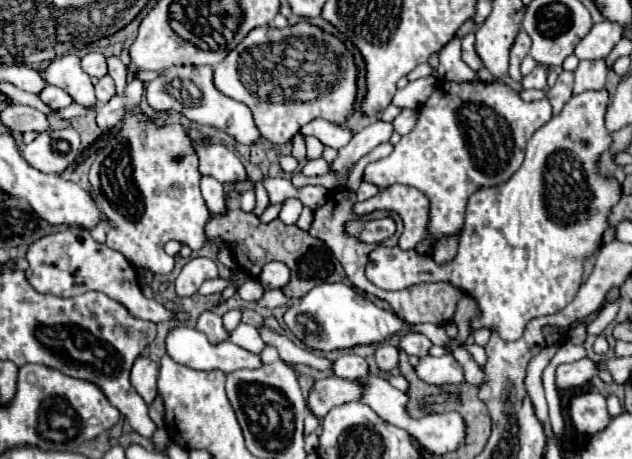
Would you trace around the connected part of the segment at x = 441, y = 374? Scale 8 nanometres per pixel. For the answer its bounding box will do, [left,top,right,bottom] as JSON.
[415,354,465,386]

